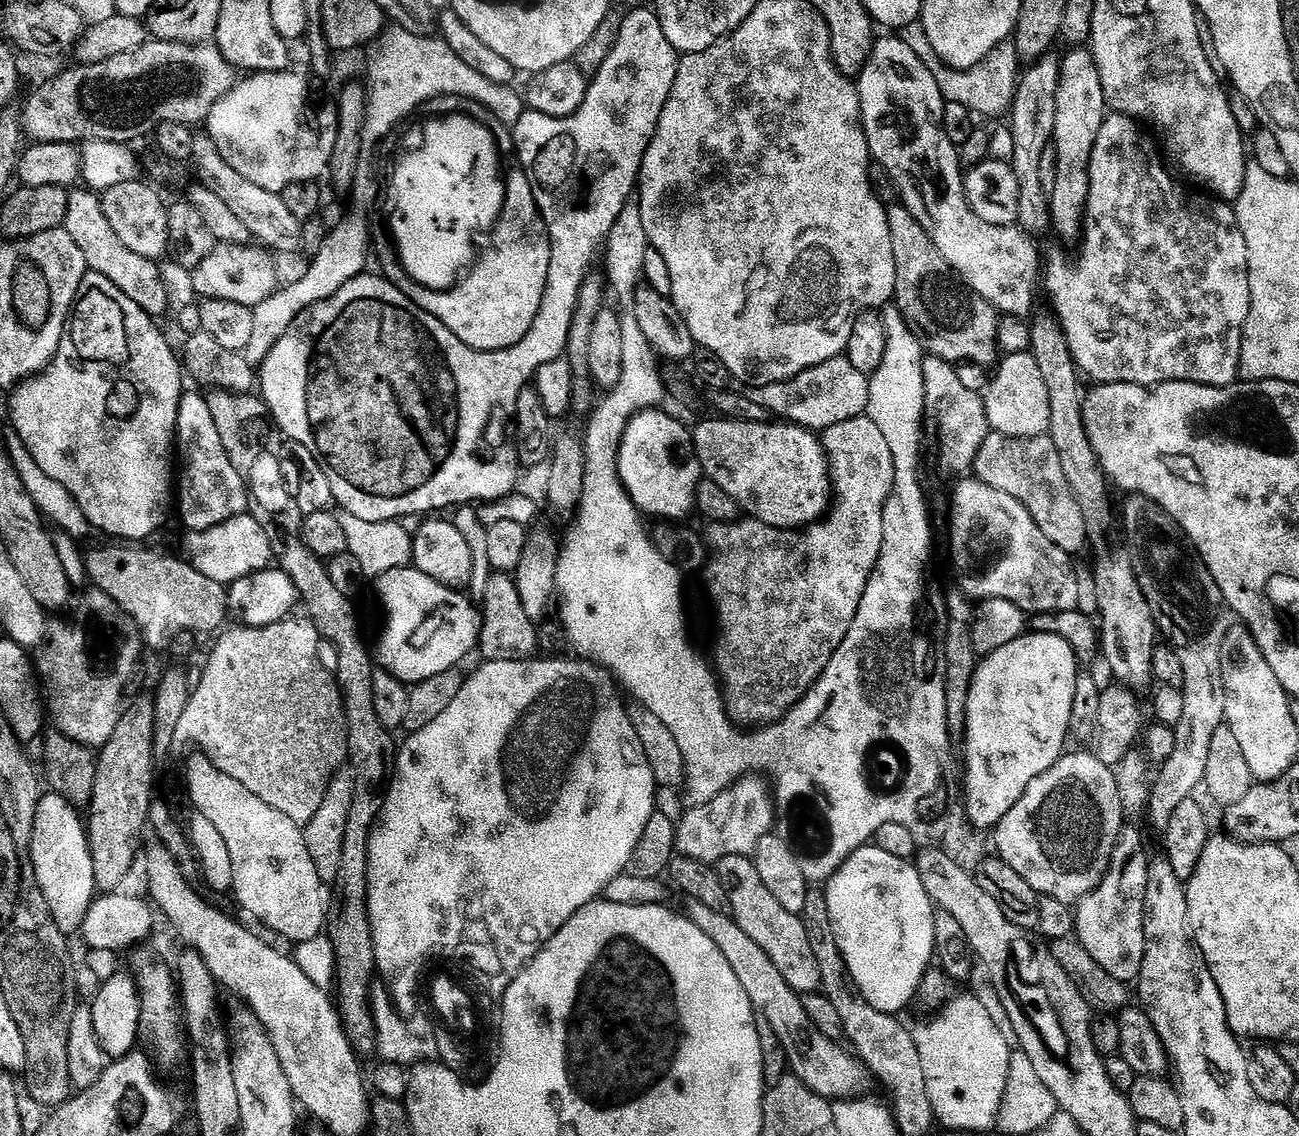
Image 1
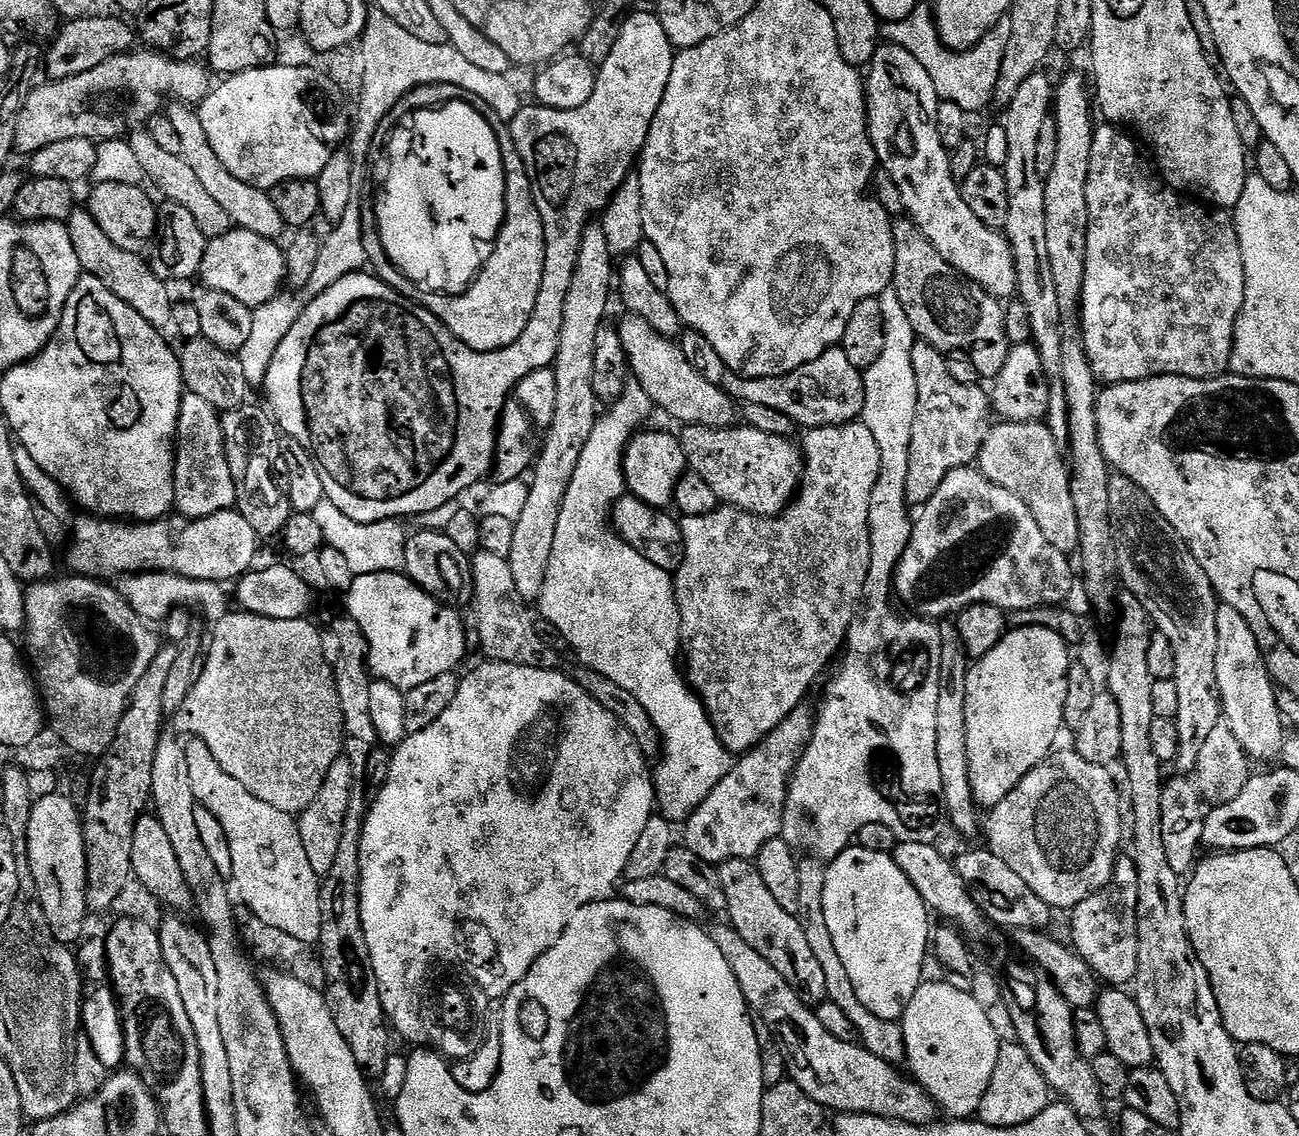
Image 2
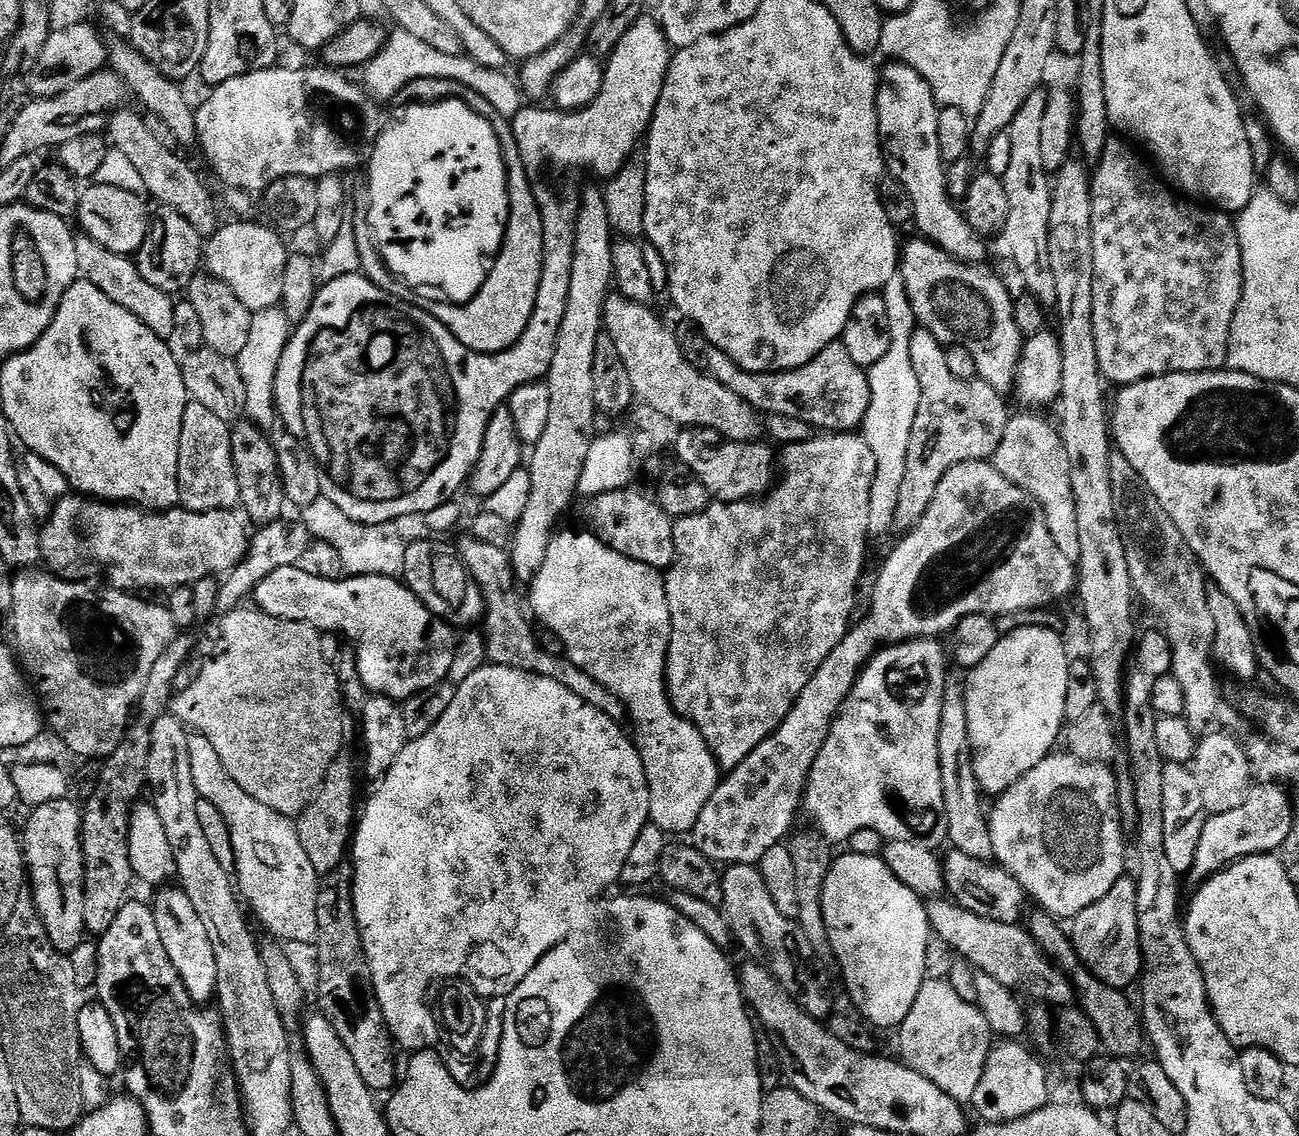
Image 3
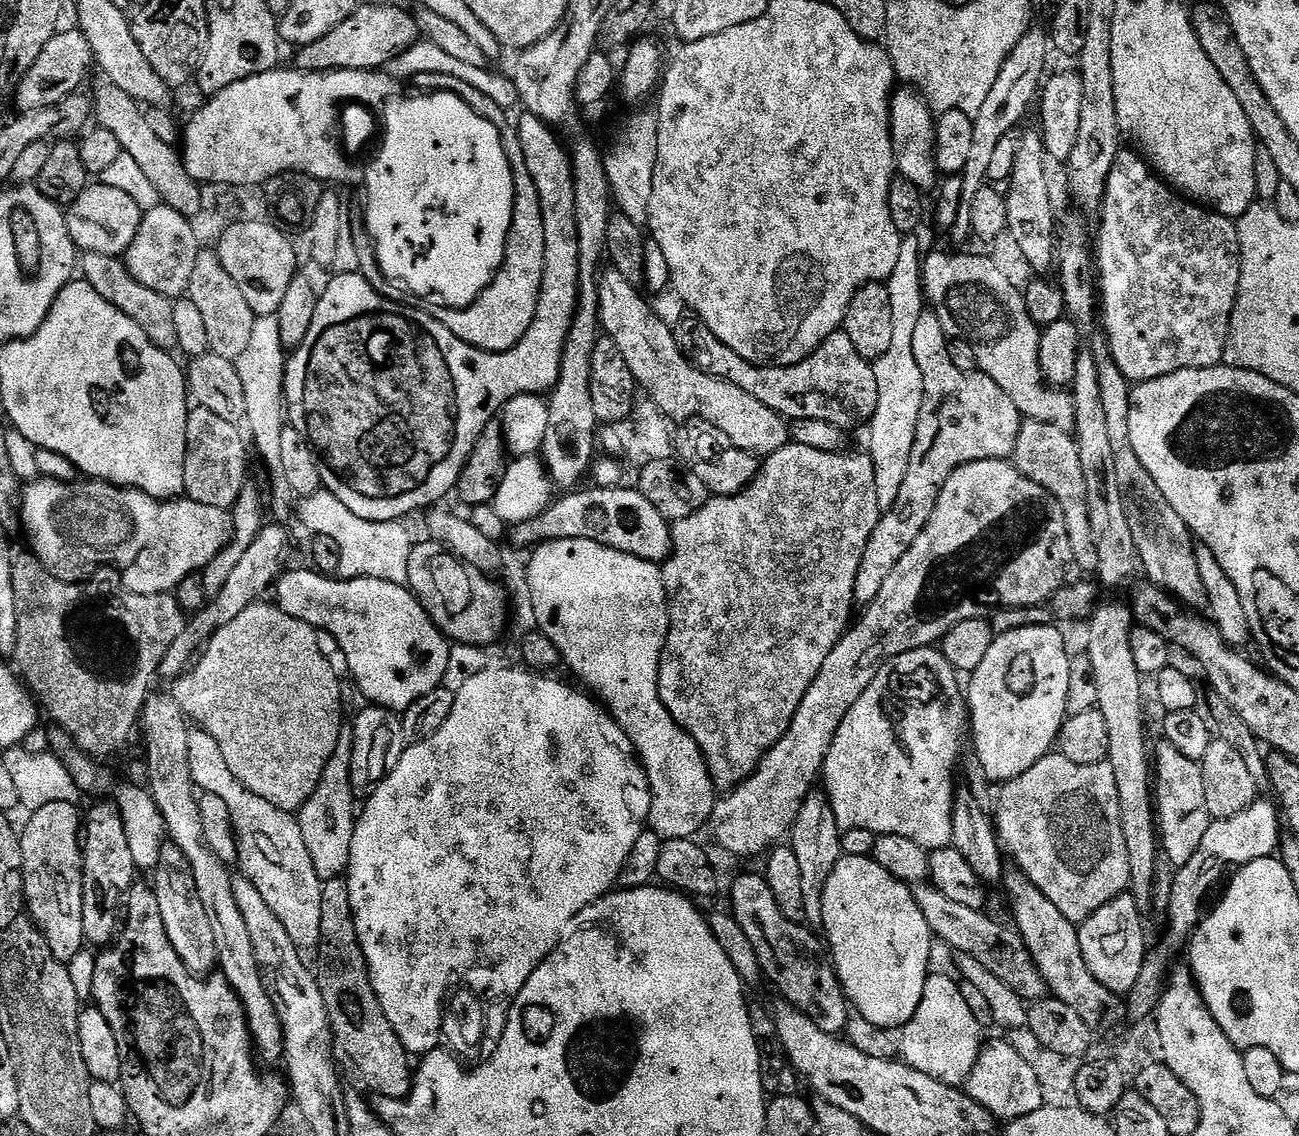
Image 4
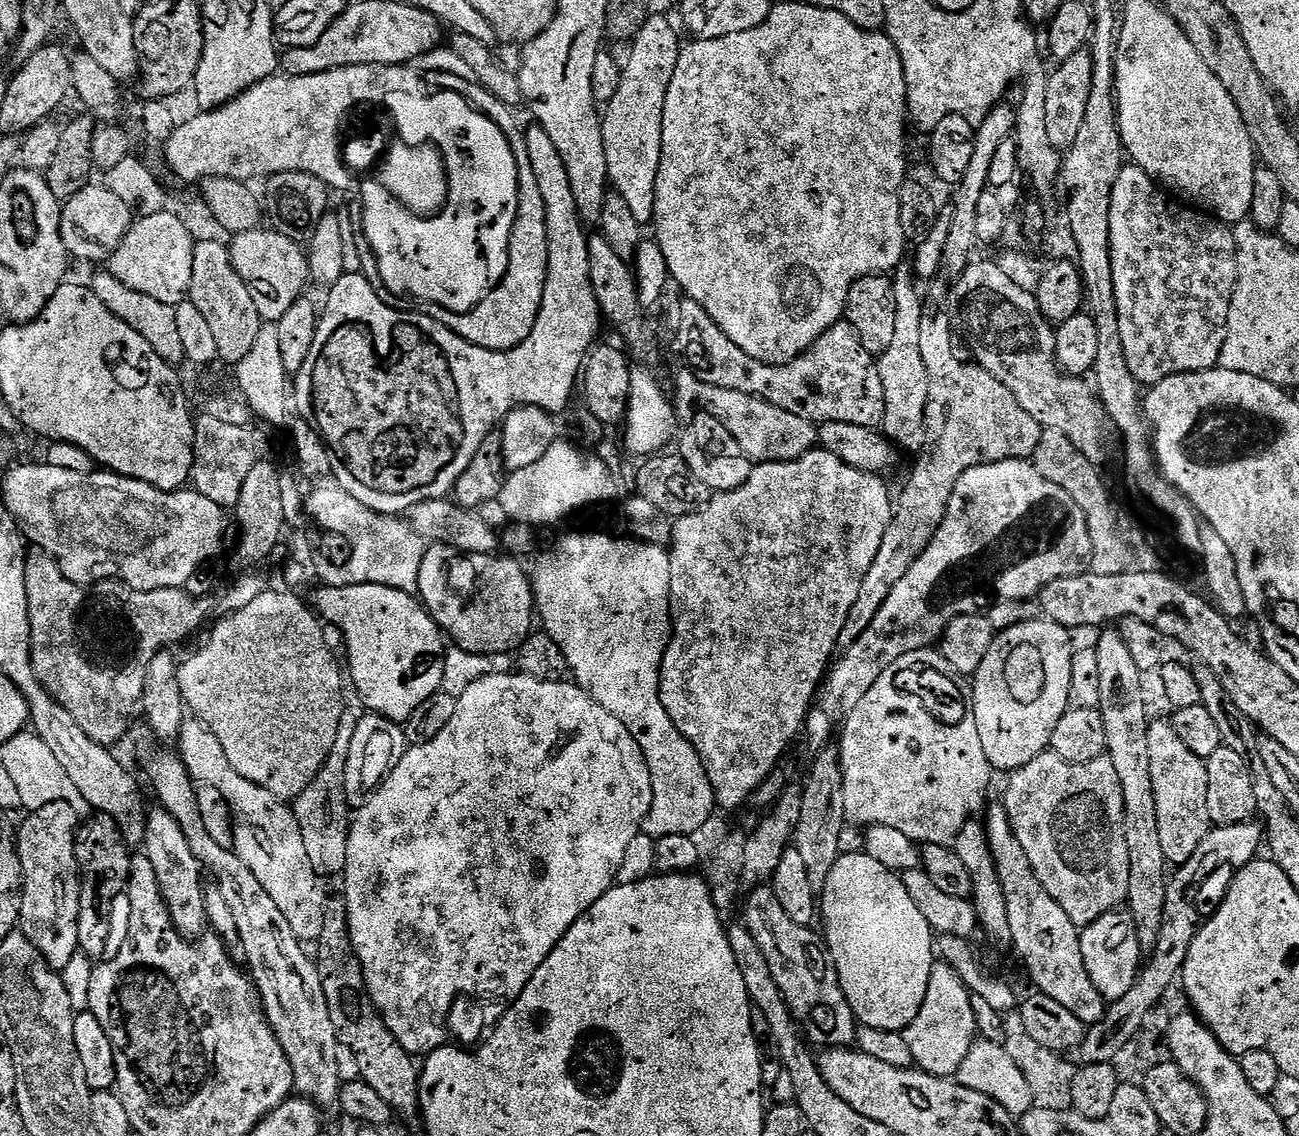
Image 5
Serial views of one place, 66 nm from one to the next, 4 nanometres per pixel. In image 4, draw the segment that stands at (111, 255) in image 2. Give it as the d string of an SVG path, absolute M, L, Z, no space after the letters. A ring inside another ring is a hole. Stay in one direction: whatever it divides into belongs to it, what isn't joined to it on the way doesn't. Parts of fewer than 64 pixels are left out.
M93 252L83 253L82 278L90 286L94 286L94 290L98 290L98 294L102 294L106 302L118 306L118 310L122 310L126 318L138 322L138 326L146 333L146 338L154 342L154 346L165 350L177 347L178 329L174 326L173 297L158 294L158 290L150 290L150 286L142 286L142 282L138 282L130 274L121 257Z

